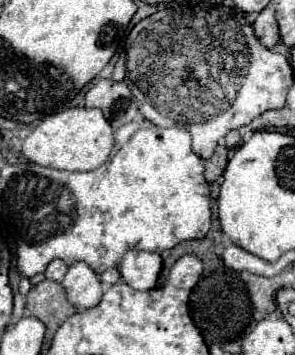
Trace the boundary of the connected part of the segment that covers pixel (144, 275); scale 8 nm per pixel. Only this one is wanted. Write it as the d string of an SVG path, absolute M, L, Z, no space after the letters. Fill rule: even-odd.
M130 250L122 260L120 272L124 282L128 282L134 290L152 290L160 278L162 268L164 260L158 252Z

